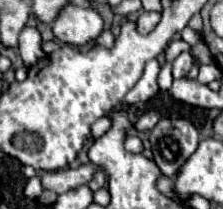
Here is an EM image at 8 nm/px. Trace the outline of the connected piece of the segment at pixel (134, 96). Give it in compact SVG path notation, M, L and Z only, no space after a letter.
M151 60L145 66L145 72L141 76L141 80L135 84L133 90L127 92L125 96L125 104L135 104L135 102L147 102L151 96L155 96L159 92L157 86L157 74L161 70L161 64L157 60Z

